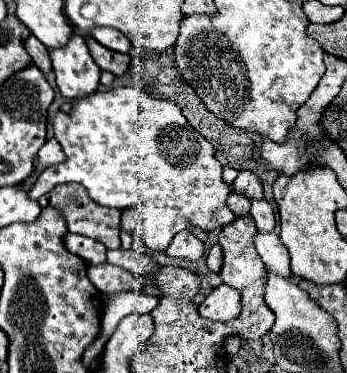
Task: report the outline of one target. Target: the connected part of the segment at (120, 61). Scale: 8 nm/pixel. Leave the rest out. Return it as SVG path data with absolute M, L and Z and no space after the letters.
M87 38L87 48L95 60L95 64L105 70L111 72L115 76L123 76L129 68L129 54L119 54L119 52L111 52L109 48L103 48L101 44L95 44L93 38Z

